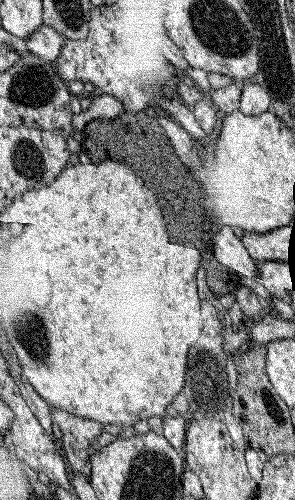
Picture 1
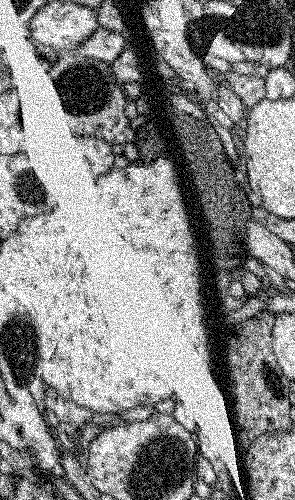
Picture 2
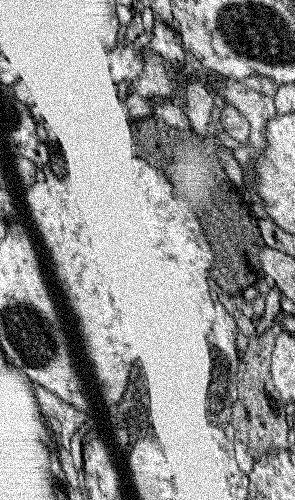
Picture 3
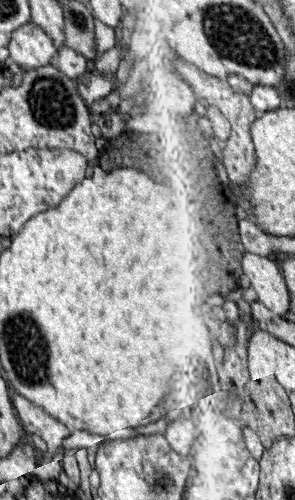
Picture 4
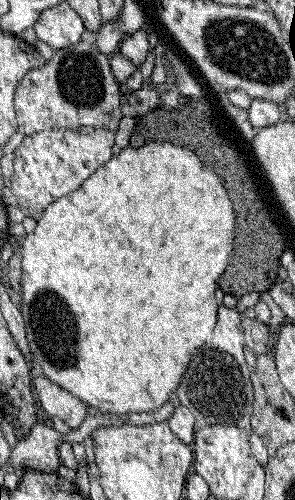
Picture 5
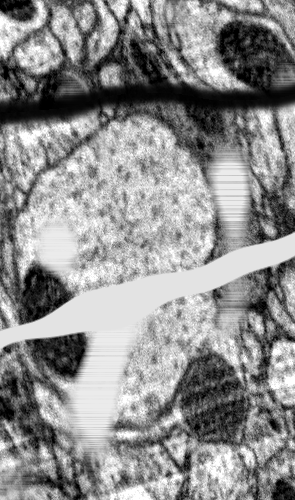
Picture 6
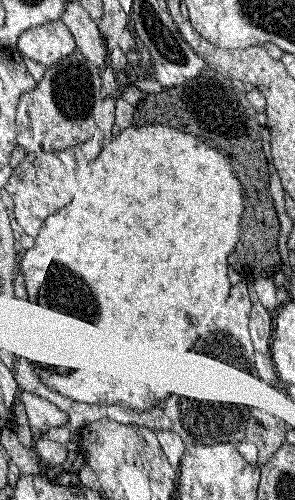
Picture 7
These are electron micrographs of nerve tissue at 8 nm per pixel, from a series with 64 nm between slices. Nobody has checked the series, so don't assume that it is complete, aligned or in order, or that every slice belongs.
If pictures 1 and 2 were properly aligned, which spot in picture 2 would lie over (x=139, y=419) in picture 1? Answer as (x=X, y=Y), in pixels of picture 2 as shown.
(x=140, y=404)

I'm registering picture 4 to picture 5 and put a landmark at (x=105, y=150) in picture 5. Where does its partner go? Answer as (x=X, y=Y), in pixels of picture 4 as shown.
(x=82, y=171)

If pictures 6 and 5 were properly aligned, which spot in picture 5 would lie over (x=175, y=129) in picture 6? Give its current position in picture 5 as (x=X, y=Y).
(x=204, y=154)

